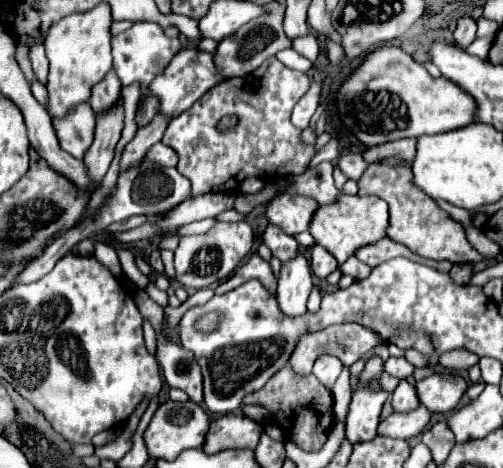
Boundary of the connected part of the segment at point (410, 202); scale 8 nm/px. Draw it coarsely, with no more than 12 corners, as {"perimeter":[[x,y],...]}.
{"perimeter":[[373,163],[359,194],[389,204],[387,236],[453,264],[483,262],[459,221],[411,184]]}

